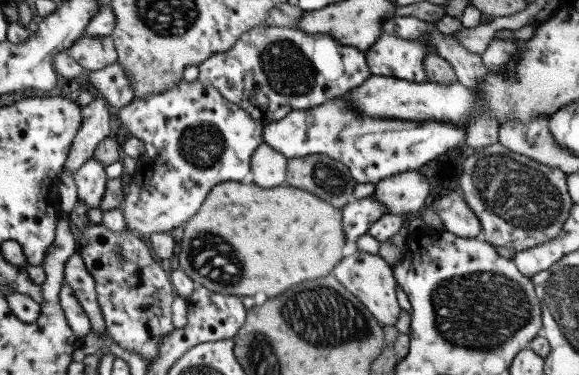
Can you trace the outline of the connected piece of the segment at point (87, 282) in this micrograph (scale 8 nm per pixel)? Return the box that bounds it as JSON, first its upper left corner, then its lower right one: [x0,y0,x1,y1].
[64,252,106,336]

